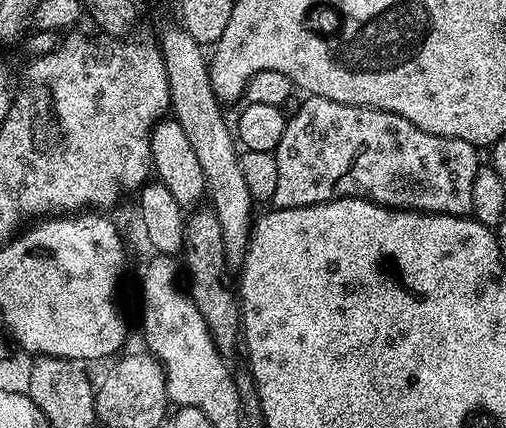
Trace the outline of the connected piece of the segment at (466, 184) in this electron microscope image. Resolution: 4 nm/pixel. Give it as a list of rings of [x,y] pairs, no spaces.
[[[311,95],[305,99],[294,116],[292,112],[287,119],[280,146],[274,152],[277,171],[276,194],[272,201],[274,208],[303,208],[351,196],[403,212],[471,215],[472,182],[480,166],[480,152],[474,145],[460,138],[433,136],[412,126],[408,118],[400,118],[400,114],[379,108],[358,108],[355,104],[341,104]]]

